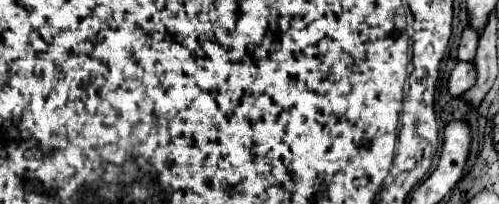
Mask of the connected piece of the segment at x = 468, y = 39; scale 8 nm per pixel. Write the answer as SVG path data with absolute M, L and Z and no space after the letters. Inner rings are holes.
M465 29L463 37L461 37L461 45L459 45L459 61L467 61L471 63L475 59L475 51L477 51L477 33L473 33L473 29Z

